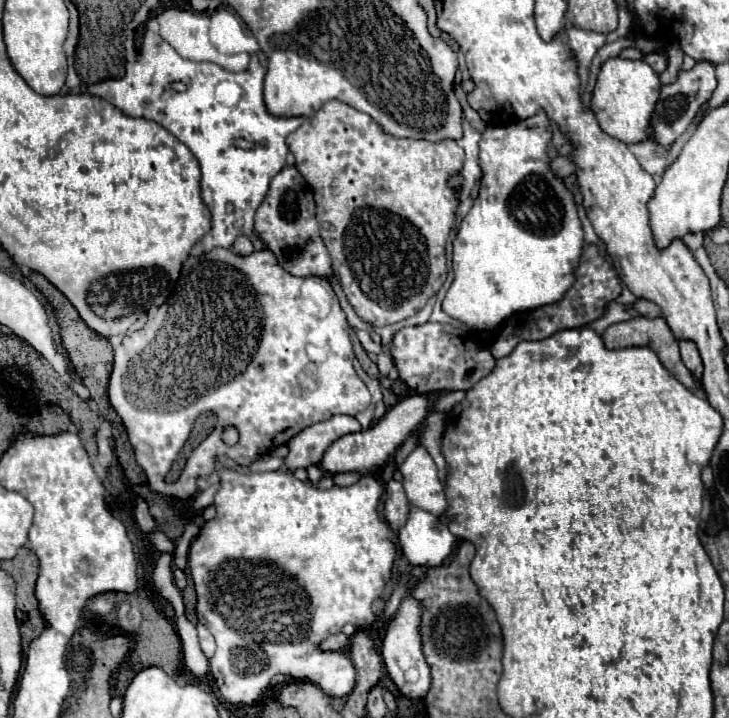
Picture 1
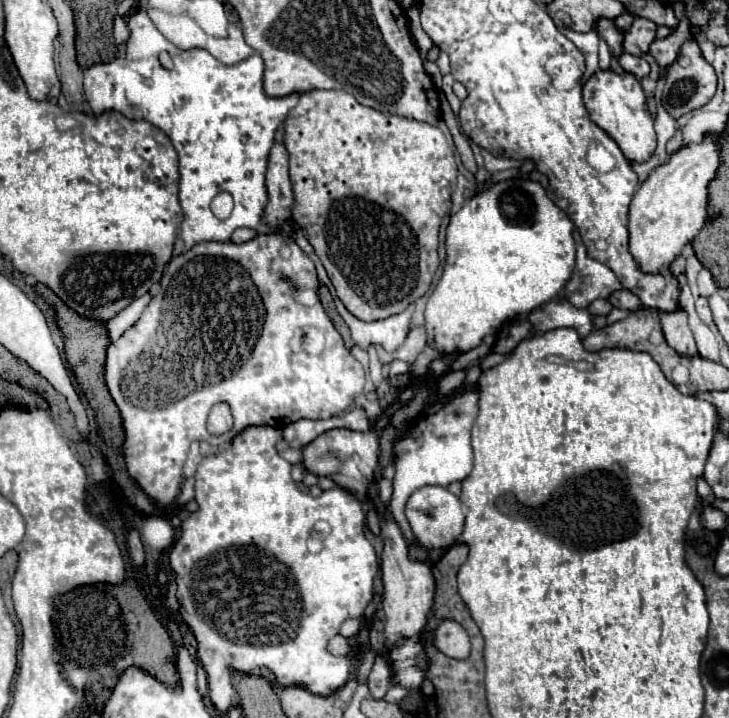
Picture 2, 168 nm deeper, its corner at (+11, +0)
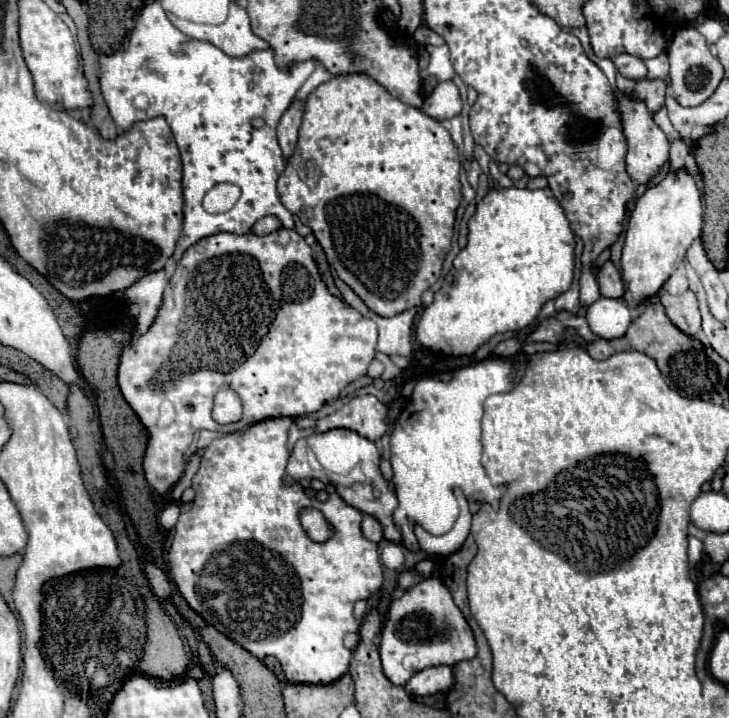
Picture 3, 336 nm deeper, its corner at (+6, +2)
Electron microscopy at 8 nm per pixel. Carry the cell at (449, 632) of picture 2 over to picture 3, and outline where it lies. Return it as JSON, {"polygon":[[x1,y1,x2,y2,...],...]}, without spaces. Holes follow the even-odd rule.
{"polygon":[[435,576,423,578,419,584,405,590,391,602,389,620,381,634,383,642,379,646,385,676,403,686,409,678,429,666,453,666,461,660,471,660,477,654,473,630,469,628,465,616,455,606,449,588]]}

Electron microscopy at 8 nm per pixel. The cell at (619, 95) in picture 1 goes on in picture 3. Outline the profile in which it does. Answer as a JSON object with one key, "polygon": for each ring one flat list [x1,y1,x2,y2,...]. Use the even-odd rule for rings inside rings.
{"polygon":[[623,94,623,98,617,98,617,110,621,114,623,134,625,134,627,144,629,144,627,158,625,158,627,174,635,184,647,184,661,170,661,166,667,162,667,158,669,158,669,140,661,132,661,128,657,128,657,124,653,122,651,112,647,110,647,106,641,100,635,100,629,94]]}

